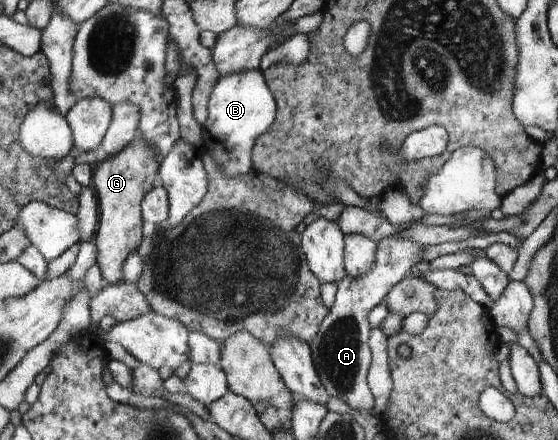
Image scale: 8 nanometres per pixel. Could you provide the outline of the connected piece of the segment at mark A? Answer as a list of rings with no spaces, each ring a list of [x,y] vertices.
[[[395,235],[380,240],[375,252],[375,266],[371,268],[371,272],[357,278],[345,275],[337,284],[333,306],[321,323],[319,332],[310,342],[313,362],[327,394],[343,400],[352,410],[378,414],[367,382],[372,361],[368,343],[372,328],[367,318],[369,312],[389,294],[391,288],[421,261],[425,248],[427,245],[423,246],[409,238],[395,238]]]

